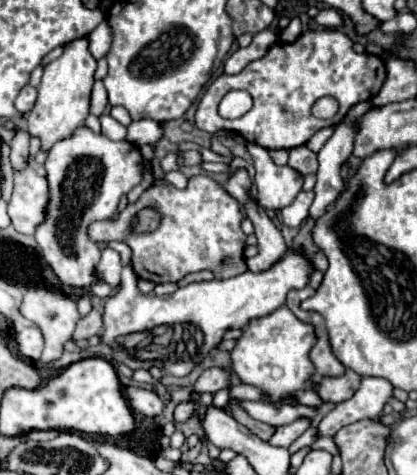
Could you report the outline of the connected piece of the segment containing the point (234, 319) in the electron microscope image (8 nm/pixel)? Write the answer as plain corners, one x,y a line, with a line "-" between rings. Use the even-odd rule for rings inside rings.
290,248
274,266
270,266
270,270
248,270
228,280
194,282
178,288
174,294
168,296
148,296
138,292
134,270
132,266
126,266
122,270
120,290
108,298
104,308
102,342
114,348
116,362
126,364
132,370
158,366
174,376
186,376
222,340
226,330
244,328
248,320
266,316
280,308
286,300
288,290
298,290
306,286
312,272
314,266
310,266
308,254
304,254
302,248
-
200,330
204,334
202,348
-
122,336
128,338
126,344
118,344
118,338
124,340

